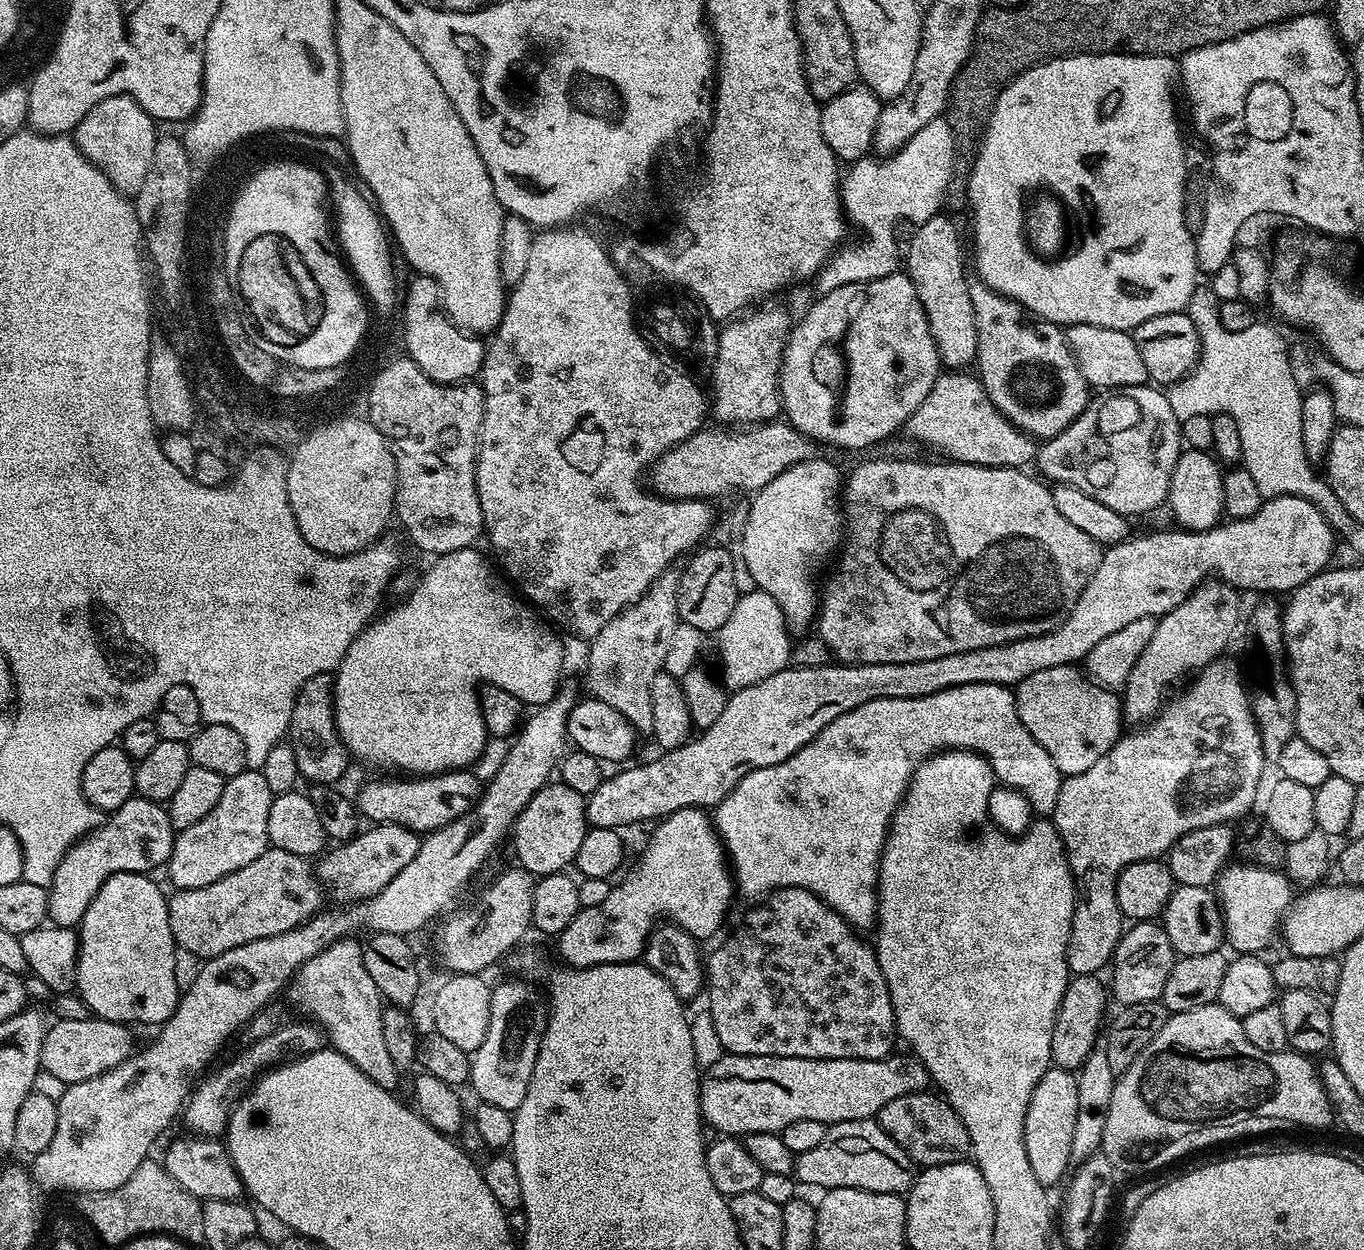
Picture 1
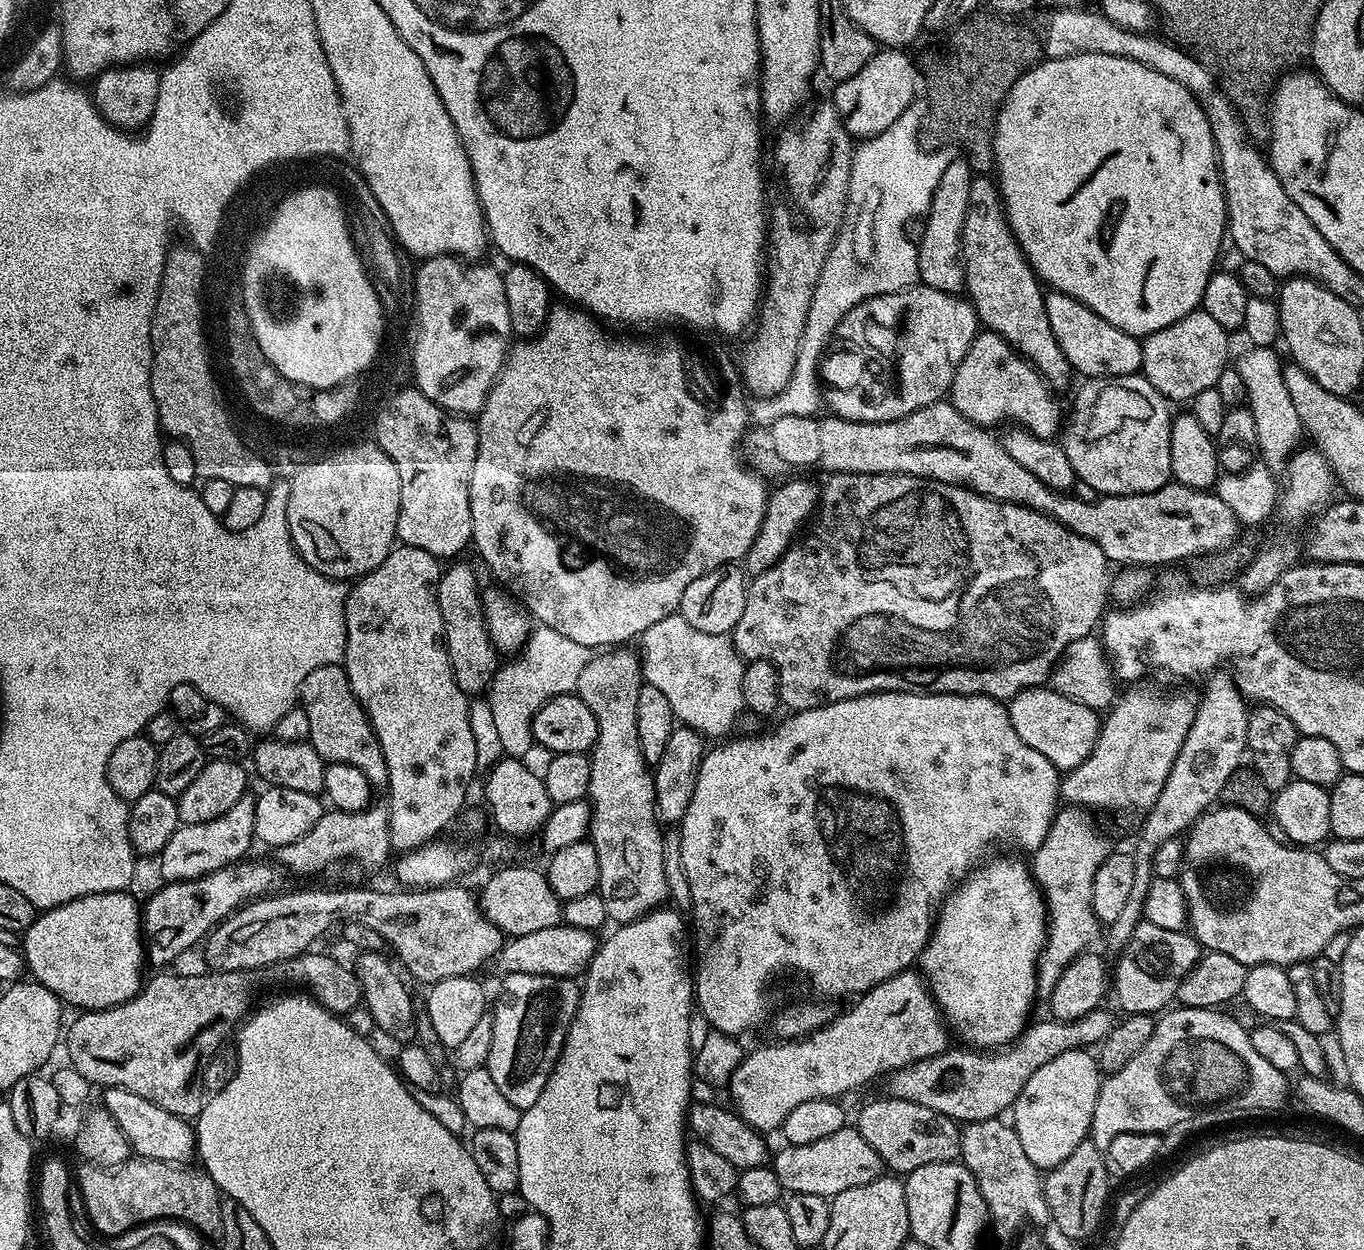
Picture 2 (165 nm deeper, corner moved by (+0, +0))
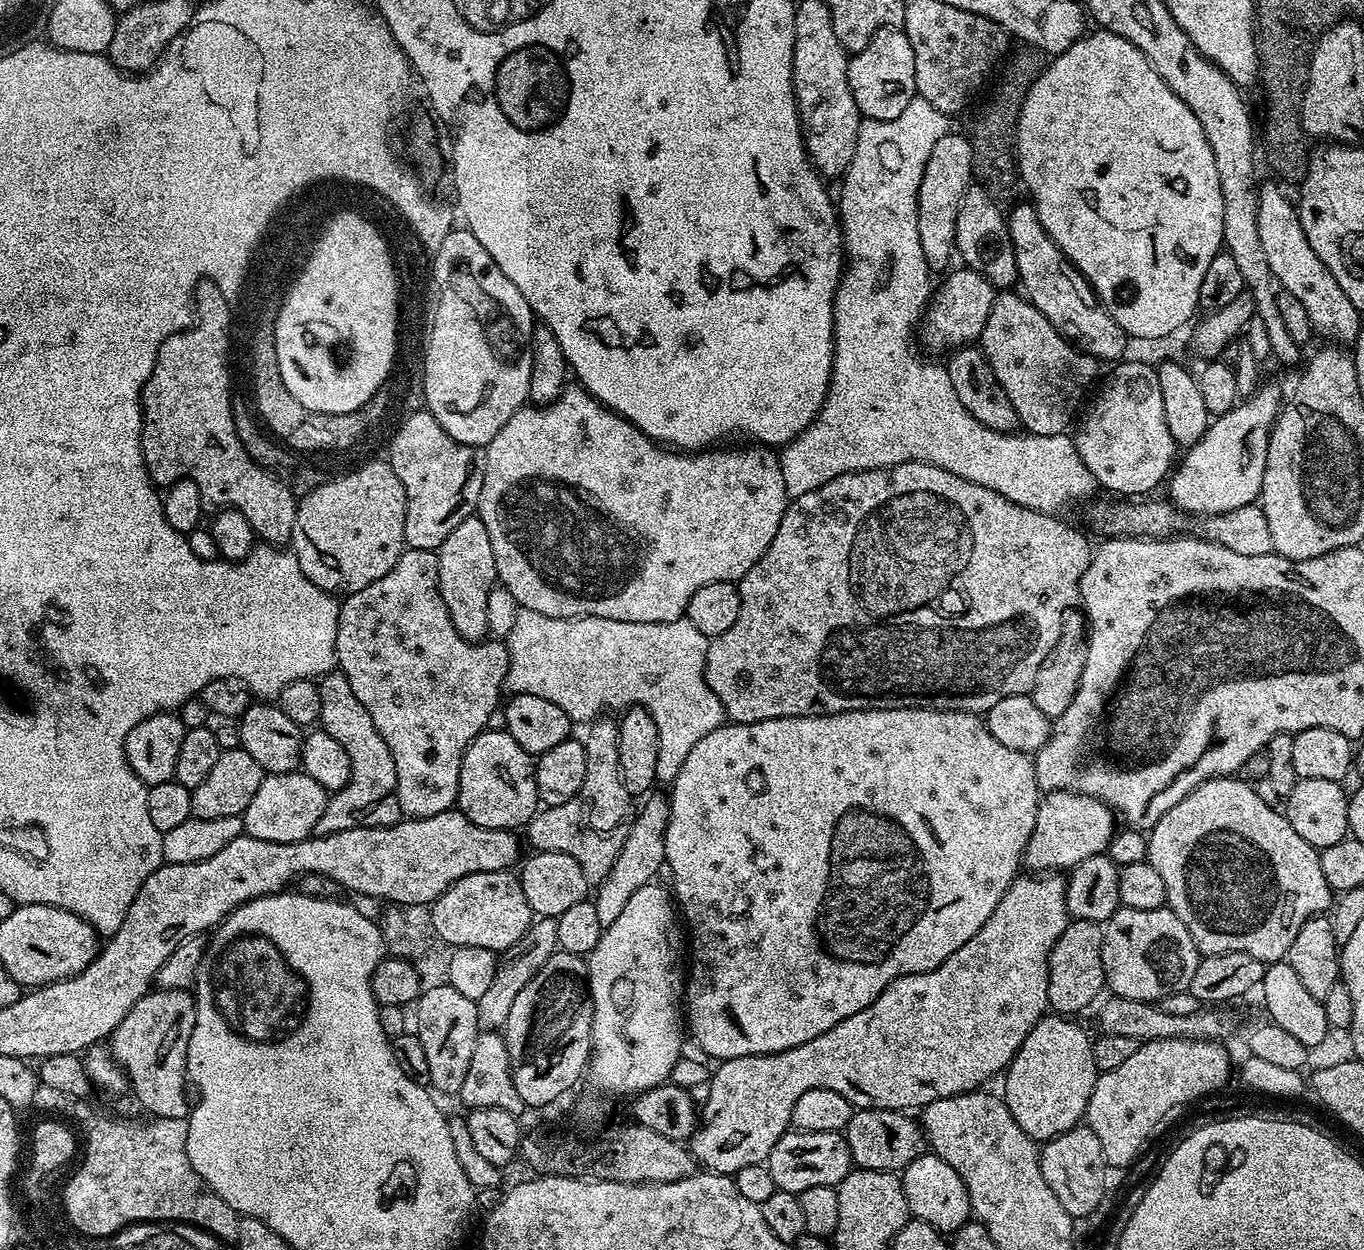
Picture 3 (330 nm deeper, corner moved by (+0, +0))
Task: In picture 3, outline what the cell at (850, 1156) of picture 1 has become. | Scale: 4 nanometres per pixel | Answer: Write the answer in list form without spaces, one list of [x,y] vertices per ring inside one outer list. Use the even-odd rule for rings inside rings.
[[[789,1130],[770,1150],[767,1158],[767,1166],[774,1178],[777,1189],[782,1192],[794,1192],[799,1194],[802,1190],[810,1190],[810,1186],[839,1186],[846,1178],[846,1174],[852,1171],[852,1155],[848,1149],[843,1135],[838,1132],[798,1132]]]

